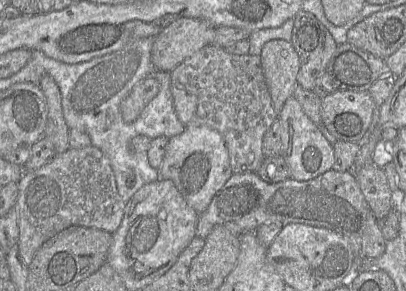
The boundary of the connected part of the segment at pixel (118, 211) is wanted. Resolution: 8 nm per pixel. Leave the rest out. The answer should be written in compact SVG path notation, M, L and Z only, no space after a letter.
M93 145L69 148L43 167L24 172L18 189L18 247L27 266L46 241L68 227L91 227L114 234L122 224L126 203L118 193L109 159Z

